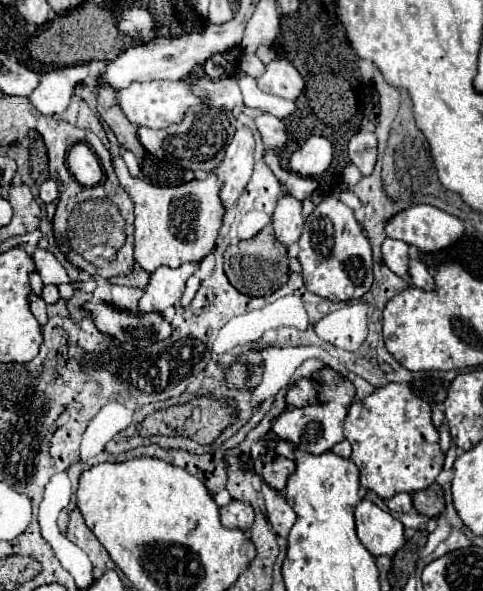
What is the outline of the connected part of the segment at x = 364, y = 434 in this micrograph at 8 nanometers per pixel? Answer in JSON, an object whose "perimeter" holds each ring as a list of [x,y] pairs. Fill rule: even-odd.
{"perimeter":[[[390,383],[366,399],[352,403],[344,421],[344,437],[352,443],[350,459],[360,469],[360,485],[382,499],[390,499],[402,491],[416,493],[432,485],[444,465],[430,405],[402,383]]]}

